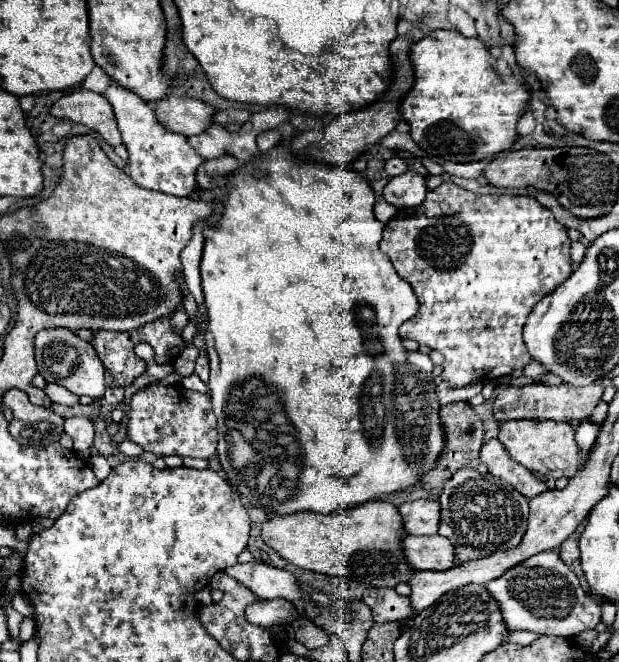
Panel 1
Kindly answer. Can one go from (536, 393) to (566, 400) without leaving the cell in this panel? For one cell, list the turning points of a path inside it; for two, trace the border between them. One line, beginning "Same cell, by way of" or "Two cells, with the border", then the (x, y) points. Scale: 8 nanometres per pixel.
Same cell, by way of (551, 395)

